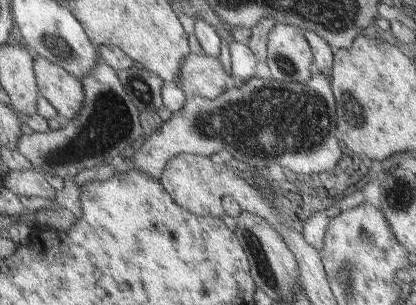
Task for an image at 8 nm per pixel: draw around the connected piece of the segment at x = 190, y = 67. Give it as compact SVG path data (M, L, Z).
M202 52L200 55L190 54L183 63L183 70L180 73L178 86L190 96L202 97L205 99L217 99L229 87L230 76L222 68L220 60Z

